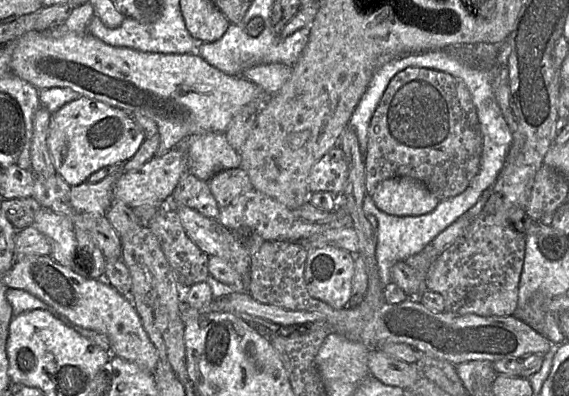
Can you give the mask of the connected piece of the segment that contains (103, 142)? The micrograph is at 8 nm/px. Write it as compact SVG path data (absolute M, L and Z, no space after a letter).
M81 96L51 114L47 146L57 175L71 187L107 165L131 159L145 139L127 111Z

